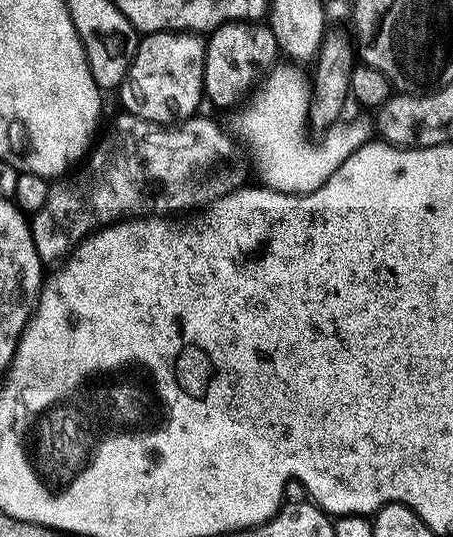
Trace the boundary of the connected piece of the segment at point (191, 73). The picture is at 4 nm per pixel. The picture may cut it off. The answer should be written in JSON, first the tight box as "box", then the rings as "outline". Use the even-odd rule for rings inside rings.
{"box":[118,31,206,125],"outline":[[[159,31],[144,35],[136,44],[136,52],[128,76],[118,88],[125,112],[145,119],[147,123],[172,125],[193,118],[204,93],[204,49],[206,43],[199,34],[183,31]]]}

